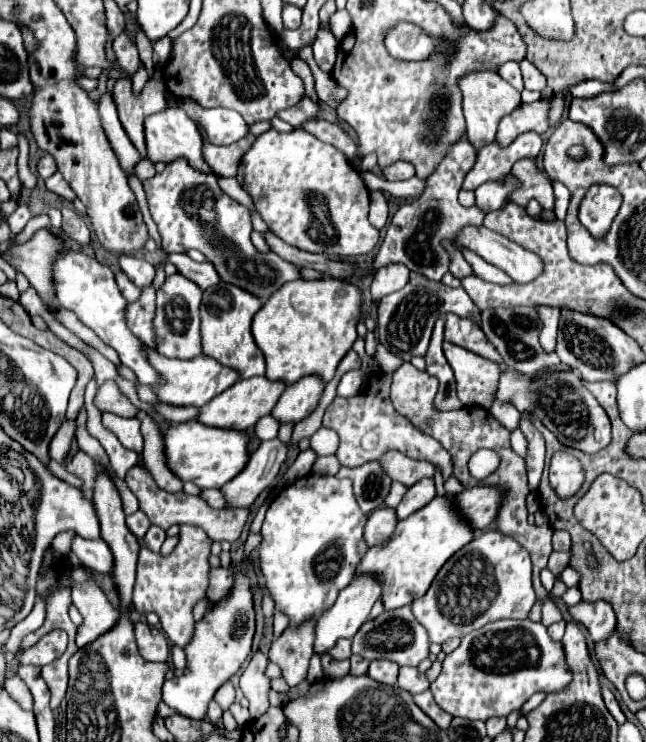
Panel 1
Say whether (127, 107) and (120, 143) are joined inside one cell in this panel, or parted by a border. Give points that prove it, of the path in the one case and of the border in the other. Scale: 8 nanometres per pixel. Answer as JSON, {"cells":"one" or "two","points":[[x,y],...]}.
{"cells":"two","points":[[111,93],[116,105],[119,121],[122,123],[132,144],[140,151],[141,157]]}

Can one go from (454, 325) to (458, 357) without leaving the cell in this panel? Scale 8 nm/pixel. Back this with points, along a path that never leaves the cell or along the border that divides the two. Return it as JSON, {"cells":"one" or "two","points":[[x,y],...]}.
{"cells":"two","points":[[445,341],[452,342],[453,345],[461,346],[466,350],[470,350],[470,352],[474,352],[474,354],[495,362],[502,372]]}

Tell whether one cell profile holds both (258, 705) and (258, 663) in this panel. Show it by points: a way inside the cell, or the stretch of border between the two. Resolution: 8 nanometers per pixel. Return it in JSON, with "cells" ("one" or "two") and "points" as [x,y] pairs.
{"cells":"one","points":[[251,683]]}

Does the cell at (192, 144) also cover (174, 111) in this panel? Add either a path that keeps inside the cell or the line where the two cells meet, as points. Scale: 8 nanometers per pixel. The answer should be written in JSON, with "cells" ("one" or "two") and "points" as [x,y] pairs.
{"cells":"one","points":[[179,130]]}

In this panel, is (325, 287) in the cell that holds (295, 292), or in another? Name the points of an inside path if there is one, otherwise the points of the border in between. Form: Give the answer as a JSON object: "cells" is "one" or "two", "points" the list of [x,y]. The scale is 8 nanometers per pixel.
{"cells":"one","points":[[310,288]]}

